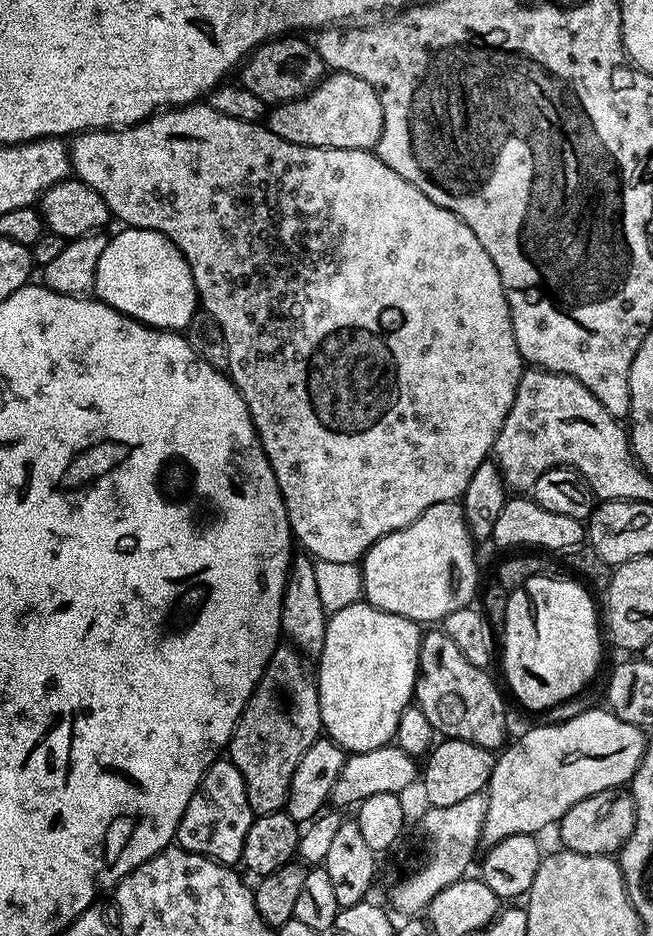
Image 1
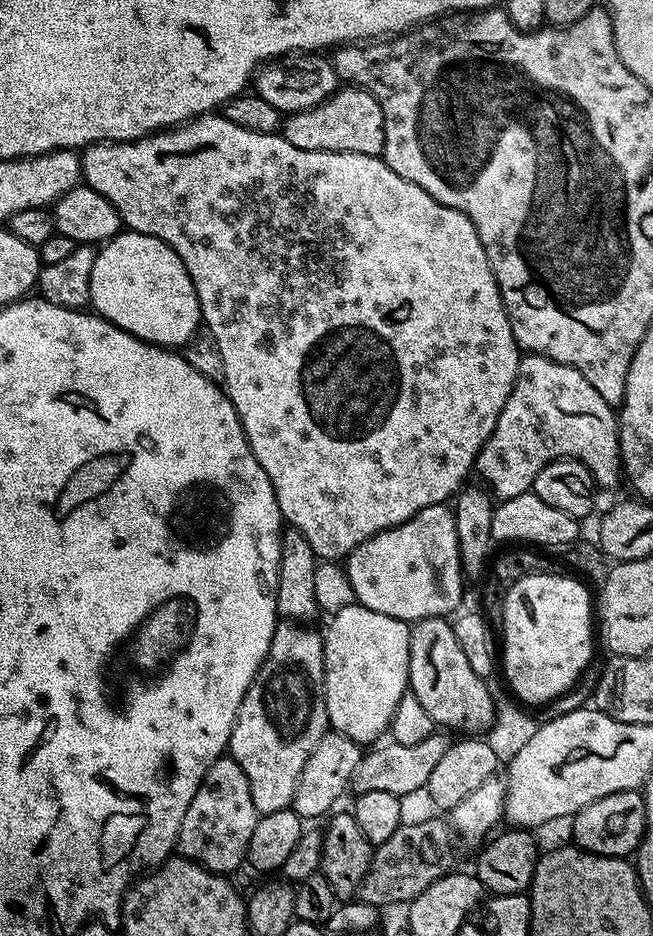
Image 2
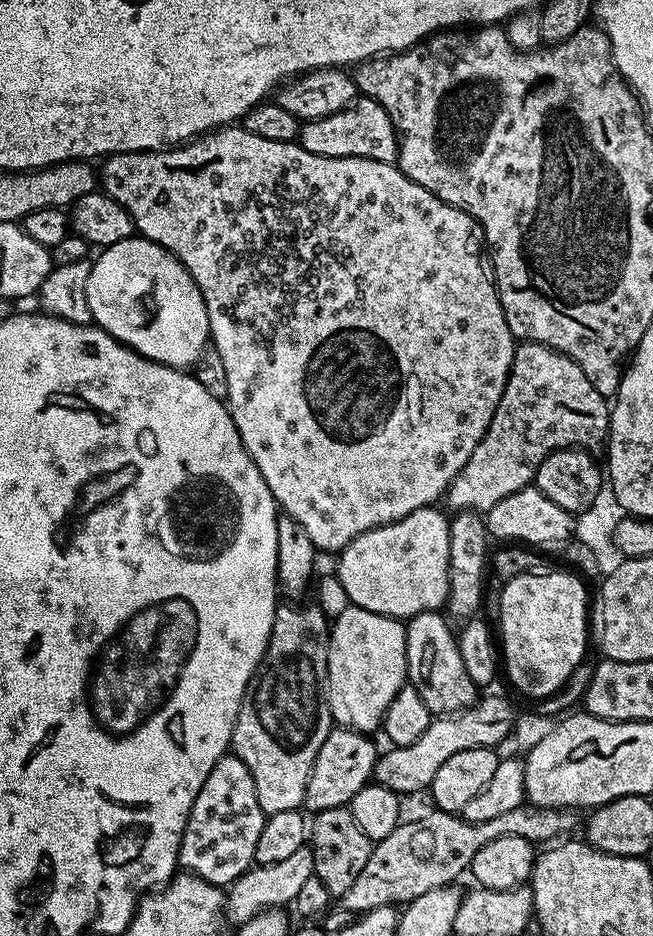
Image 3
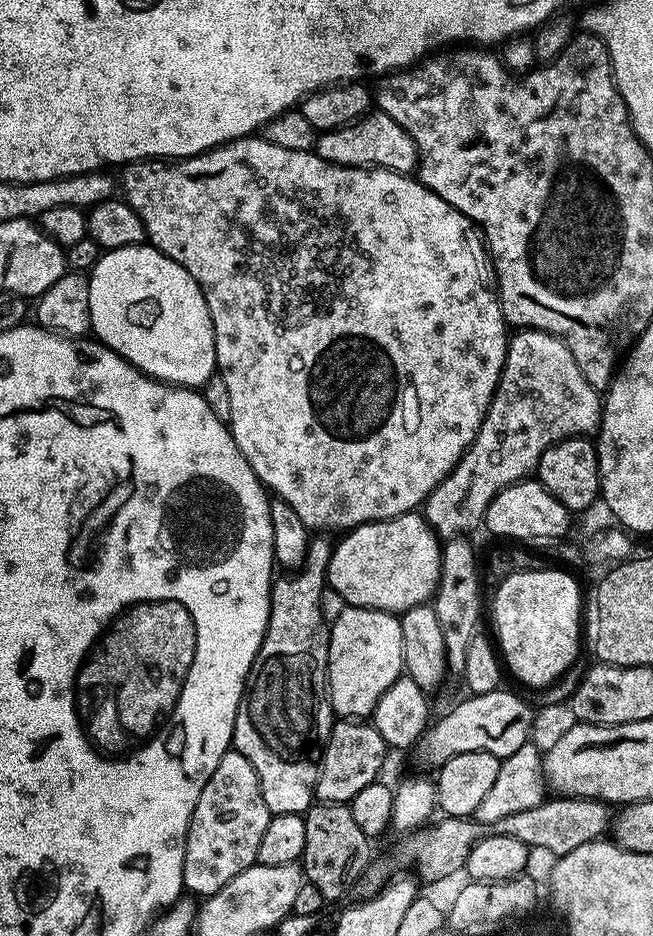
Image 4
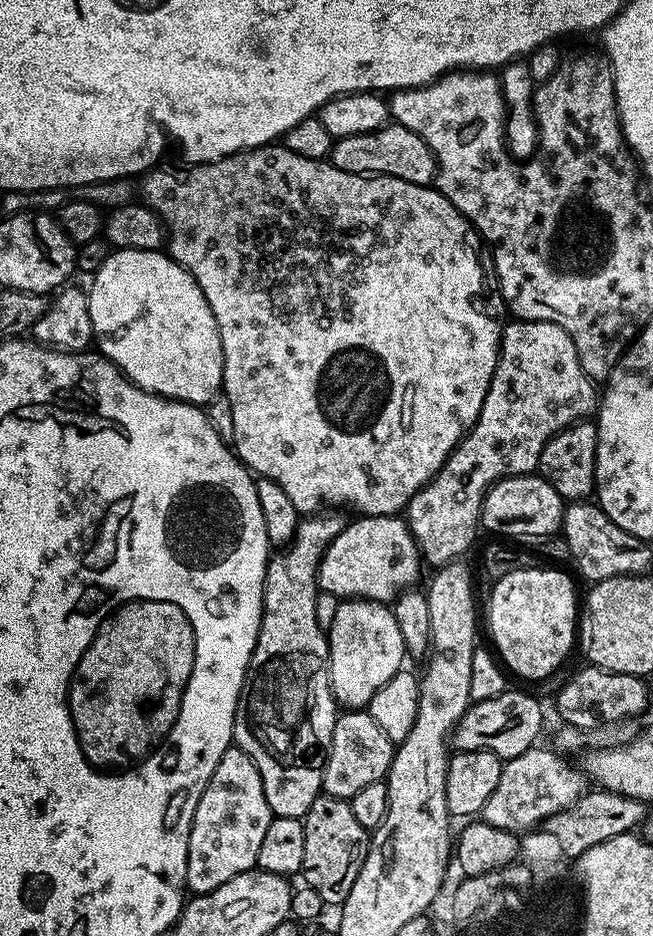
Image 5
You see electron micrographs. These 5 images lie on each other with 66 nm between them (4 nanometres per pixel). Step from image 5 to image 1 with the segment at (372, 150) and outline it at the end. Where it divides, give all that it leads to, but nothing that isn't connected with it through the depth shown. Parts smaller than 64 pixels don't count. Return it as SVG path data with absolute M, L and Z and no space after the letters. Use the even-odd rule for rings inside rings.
M329 71L316 87L309 90L301 100L290 104L275 105L267 113L266 127L291 144L314 146L315 148L337 148L338 150L372 150L382 134L382 102L370 82L354 78L354 74Z

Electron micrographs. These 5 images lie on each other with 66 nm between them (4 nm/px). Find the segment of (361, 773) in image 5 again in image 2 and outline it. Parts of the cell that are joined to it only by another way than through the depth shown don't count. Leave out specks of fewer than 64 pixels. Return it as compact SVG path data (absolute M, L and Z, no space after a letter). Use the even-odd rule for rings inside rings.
M329 730L318 738L318 746L314 746L310 758L306 758L306 766L302 766L302 774L298 777L298 786L294 786L291 809L300 815L301 821L316 822L319 816L327 817L337 807L335 804L343 798L344 791L349 791L361 755L361 744L354 742L354 738L346 738L346 734L341 732Z

